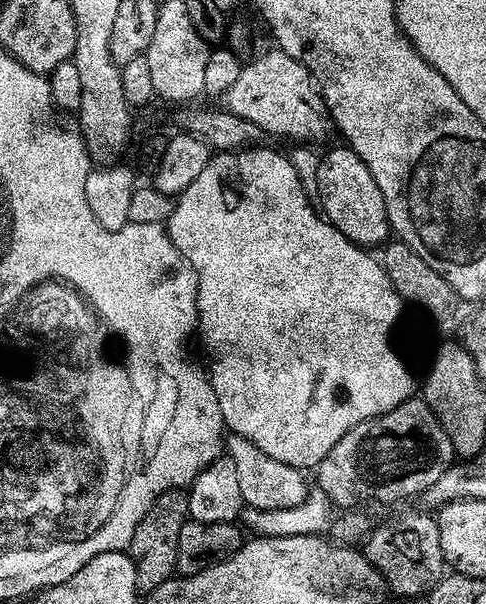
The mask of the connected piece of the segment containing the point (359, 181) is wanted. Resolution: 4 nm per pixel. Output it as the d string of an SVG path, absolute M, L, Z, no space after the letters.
M340 145L320 155L316 192L316 197L321 198L320 213L326 222L331 223L339 232L343 232L343 236L347 236L347 240L351 240L356 246L380 247L391 238L383 192L379 192L375 176L371 176L367 164L363 164L361 157L354 150L350 150L348 145Z

